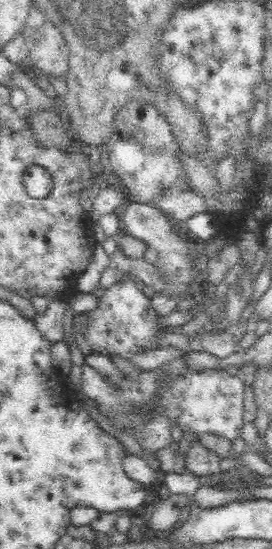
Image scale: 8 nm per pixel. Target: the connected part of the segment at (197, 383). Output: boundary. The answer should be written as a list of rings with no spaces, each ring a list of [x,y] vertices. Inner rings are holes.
[[[182,358],[171,361],[168,366],[165,366],[168,369],[168,373],[172,374],[170,381],[166,383],[166,388],[164,393],[159,397],[157,401],[158,413],[166,413],[169,419],[176,419],[178,425],[187,435],[196,435],[204,434],[206,432],[216,433],[222,437],[233,440],[235,437],[241,435],[241,429],[243,426],[242,412],[243,408],[243,391],[244,383],[242,379],[236,376],[230,376],[223,371],[216,370],[200,370],[200,371],[191,371],[184,368],[182,364]]]

